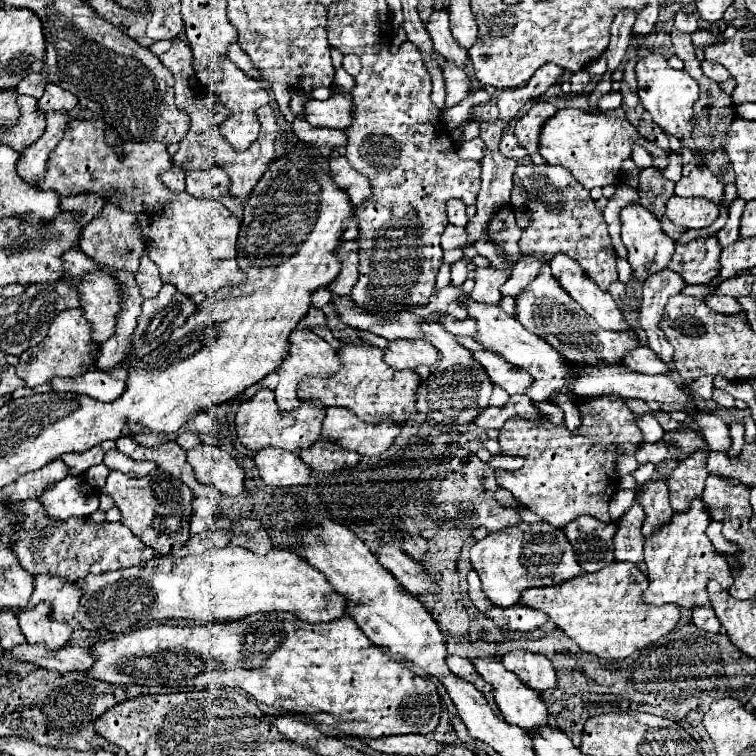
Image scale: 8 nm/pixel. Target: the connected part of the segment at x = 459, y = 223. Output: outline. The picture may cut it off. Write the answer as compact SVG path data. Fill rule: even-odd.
M458 199L448 201L448 221L456 227L466 227L468 217L466 217L466 205L460 203Z

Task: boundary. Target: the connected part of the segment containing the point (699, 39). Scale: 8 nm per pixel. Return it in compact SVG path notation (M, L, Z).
M698 29L694 35L692 35L692 45L694 47L708 47L708 45L714 45L714 43L724 43L726 37L720 33L720 35L712 35L708 29Z

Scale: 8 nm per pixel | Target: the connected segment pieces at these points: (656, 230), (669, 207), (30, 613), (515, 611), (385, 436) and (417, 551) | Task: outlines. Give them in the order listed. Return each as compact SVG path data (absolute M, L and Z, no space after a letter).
M642 205L624 207L620 211L620 217L622 217L622 243L628 251L628 261L632 265L634 279L642 283L648 275L668 267L674 251L674 241L668 235L664 235L664 231L660 229L660 221Z
M672 195L666 203L666 215L672 223L684 229L704 229L718 219L720 209L714 201L708 201L702 197L684 199L684 197Z
M38 603L34 609L22 609L18 613L20 627L28 643L46 643L48 649L58 649L68 643L72 635L70 623L58 623L50 613L50 603Z
M472 569L468 573L468 597L470 601L488 617L492 619L498 627L508 629L508 631L534 631L538 629L542 623L548 621L548 617L542 611L524 607L524 605L512 605L508 609L504 607L496 607L482 591L482 583L478 573Z
M332 407L326 409L322 423L322 437L330 439L344 451L356 451L360 455L378 457L392 445L400 429L402 427L394 425L392 421L370 425L360 421L352 411L346 411L342 407Z
M406 535L402 539L402 551L408 553L412 559L424 559L426 555L426 539L420 535Z

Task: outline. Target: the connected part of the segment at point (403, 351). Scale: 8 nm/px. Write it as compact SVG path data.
M390 341L388 347L384 349L384 363L392 369L416 369L418 365L432 367L438 363L438 351L432 347L428 341Z

